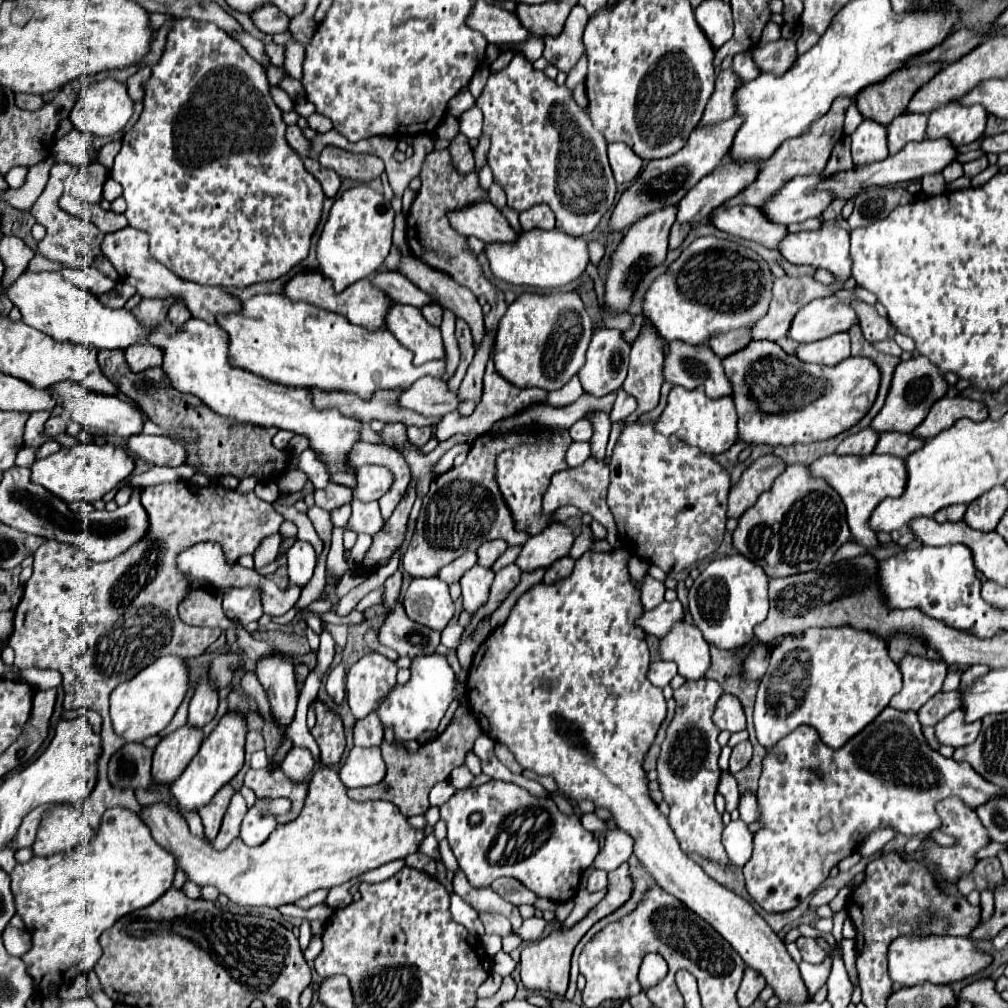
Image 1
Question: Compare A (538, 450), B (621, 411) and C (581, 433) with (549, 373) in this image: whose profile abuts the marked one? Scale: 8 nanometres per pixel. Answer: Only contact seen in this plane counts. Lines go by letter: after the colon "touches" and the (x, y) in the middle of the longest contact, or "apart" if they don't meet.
A: apart
B: apart
C: apart

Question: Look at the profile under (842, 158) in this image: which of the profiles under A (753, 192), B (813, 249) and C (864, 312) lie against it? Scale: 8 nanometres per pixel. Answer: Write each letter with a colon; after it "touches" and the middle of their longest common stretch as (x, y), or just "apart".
A: touches (830, 154)
B: apart
C: apart

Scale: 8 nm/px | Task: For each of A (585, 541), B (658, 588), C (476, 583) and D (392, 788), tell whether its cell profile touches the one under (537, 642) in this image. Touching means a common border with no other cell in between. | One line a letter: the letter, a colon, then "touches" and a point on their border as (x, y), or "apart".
A: touches (582, 555)
B: touches (639, 597)
C: apart
D: touches (478, 721)

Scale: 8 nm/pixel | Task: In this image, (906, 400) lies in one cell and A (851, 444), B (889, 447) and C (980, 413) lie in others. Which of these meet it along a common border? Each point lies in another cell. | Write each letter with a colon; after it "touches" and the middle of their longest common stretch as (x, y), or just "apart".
A: touches (874, 429)
B: touches (896, 431)
C: touches (927, 414)

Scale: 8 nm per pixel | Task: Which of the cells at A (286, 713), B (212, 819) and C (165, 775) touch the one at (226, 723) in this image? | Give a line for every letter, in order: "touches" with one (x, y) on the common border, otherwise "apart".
A: apart
B: touches (212, 797)
C: touches (187, 764)

